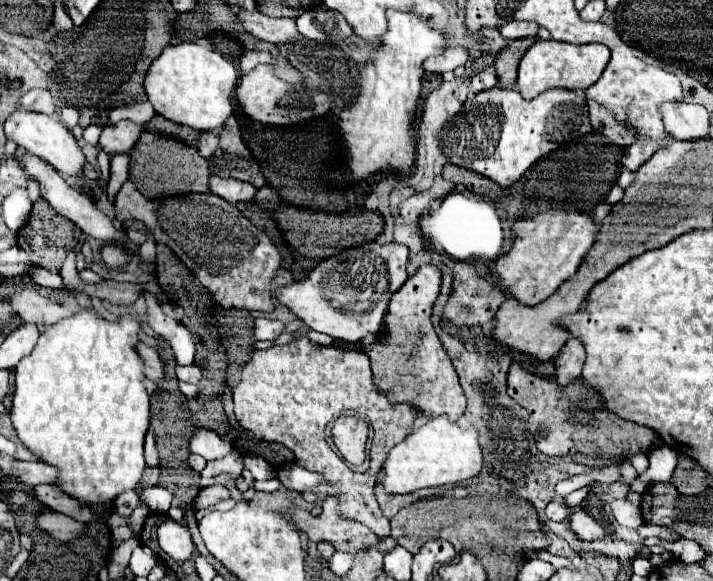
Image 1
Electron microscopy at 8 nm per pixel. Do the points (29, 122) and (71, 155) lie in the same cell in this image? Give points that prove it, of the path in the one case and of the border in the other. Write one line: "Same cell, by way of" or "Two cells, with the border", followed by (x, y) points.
Same cell, by way of (41, 138)

